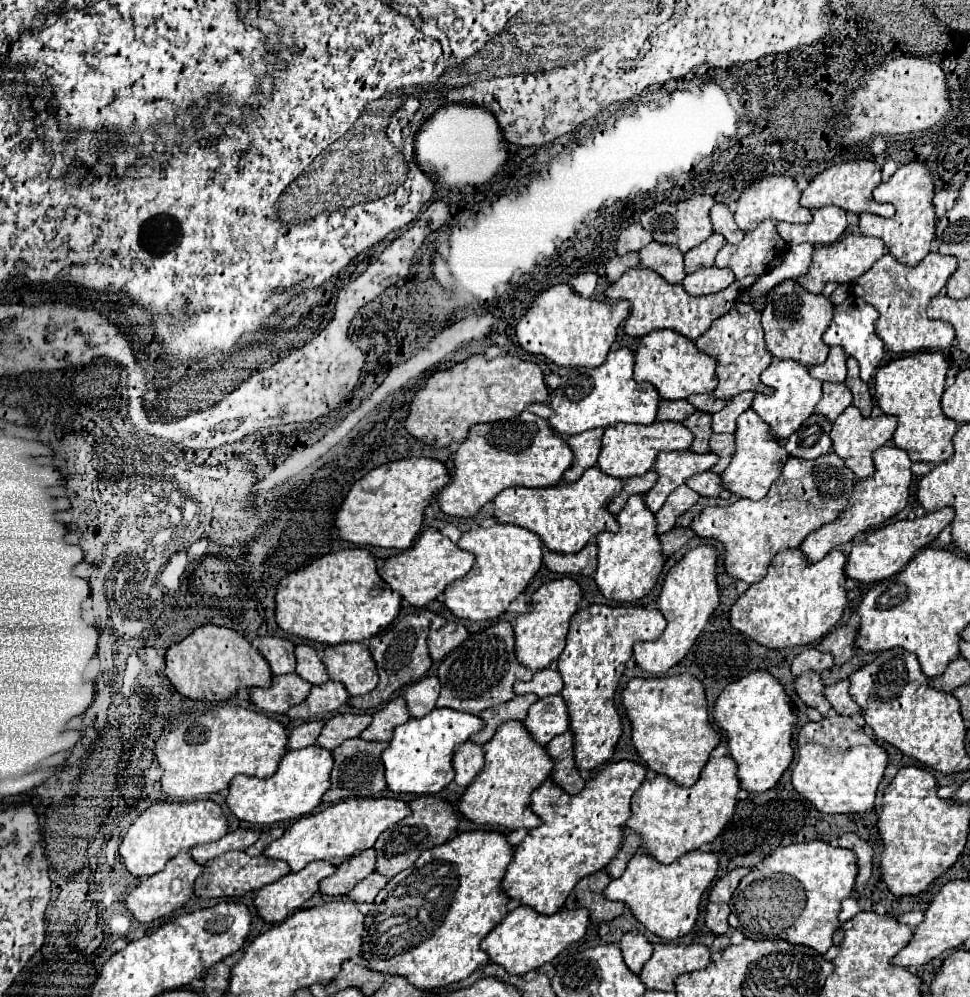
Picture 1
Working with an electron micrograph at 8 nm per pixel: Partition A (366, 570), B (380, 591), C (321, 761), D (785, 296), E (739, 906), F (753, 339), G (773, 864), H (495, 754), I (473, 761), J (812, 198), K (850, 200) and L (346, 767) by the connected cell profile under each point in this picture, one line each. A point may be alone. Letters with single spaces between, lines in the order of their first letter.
A B
C
D
E G
F
H
I
J K
L

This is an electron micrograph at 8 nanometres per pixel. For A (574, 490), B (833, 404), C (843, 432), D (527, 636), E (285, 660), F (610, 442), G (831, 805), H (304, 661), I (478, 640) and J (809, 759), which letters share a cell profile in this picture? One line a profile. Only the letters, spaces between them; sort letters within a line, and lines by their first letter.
A
B
C
D
E
F
G J
H
I

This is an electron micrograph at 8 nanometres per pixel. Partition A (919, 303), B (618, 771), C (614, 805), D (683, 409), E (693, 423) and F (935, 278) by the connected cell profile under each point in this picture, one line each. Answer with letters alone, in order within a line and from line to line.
A F
B C
D
E

